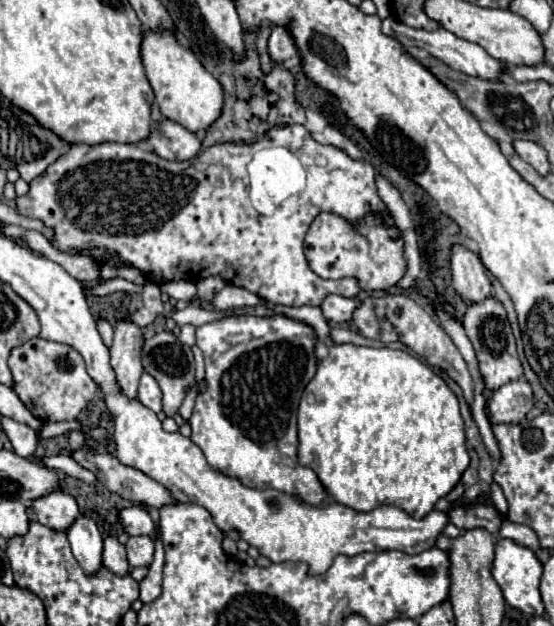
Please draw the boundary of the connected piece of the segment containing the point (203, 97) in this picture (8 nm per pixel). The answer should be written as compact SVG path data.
M143 32L141 42L141 62L145 74L153 86L155 102L161 108L161 114L169 120L179 122L191 132L207 130L221 114L223 90L221 84L201 68L201 62L193 52L183 46L173 32Z

